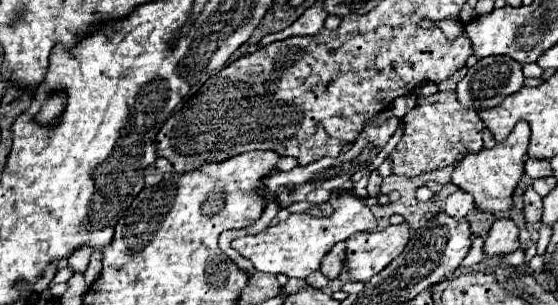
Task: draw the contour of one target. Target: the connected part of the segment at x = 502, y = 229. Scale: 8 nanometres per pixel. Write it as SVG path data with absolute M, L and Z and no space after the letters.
M498 219L490 229L482 251L488 257L504 257L508 253L514 253L518 247L520 241L518 241L516 223L512 219Z

